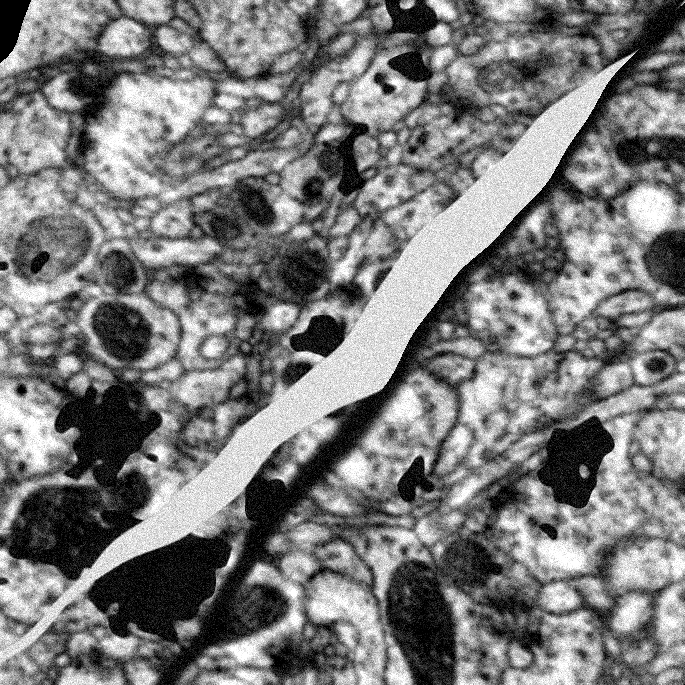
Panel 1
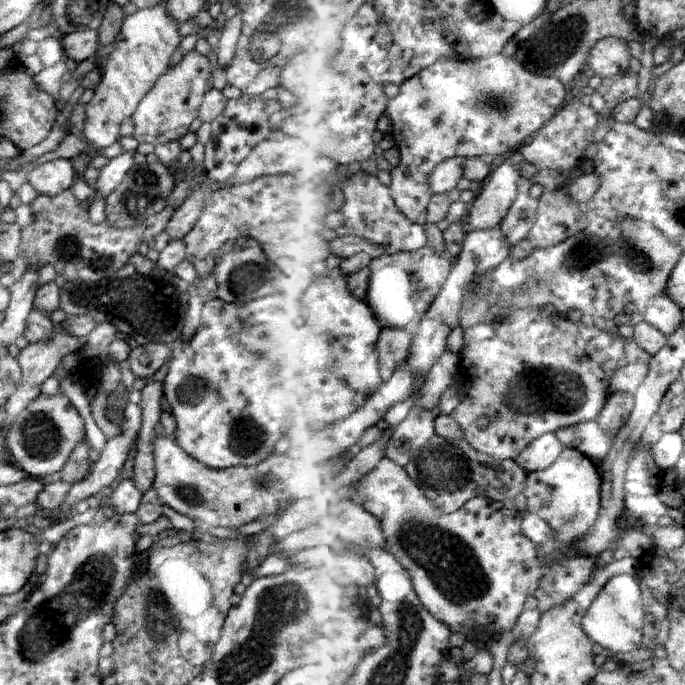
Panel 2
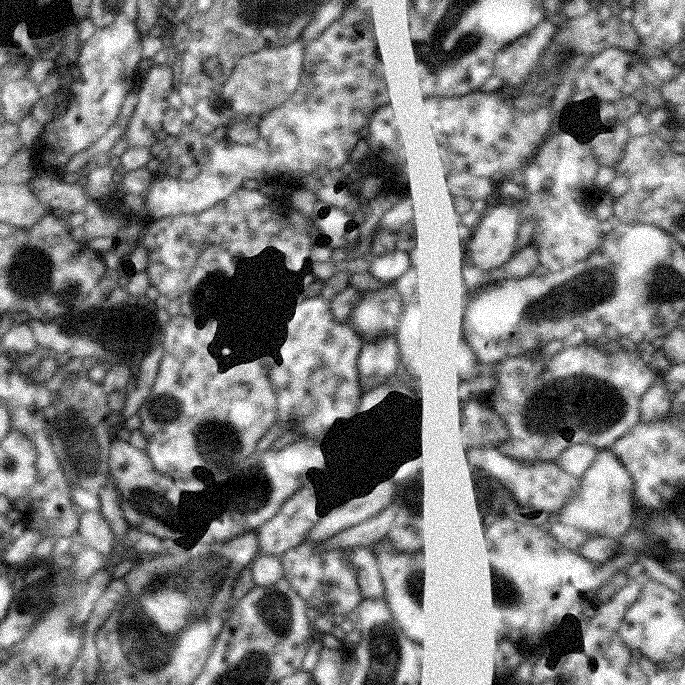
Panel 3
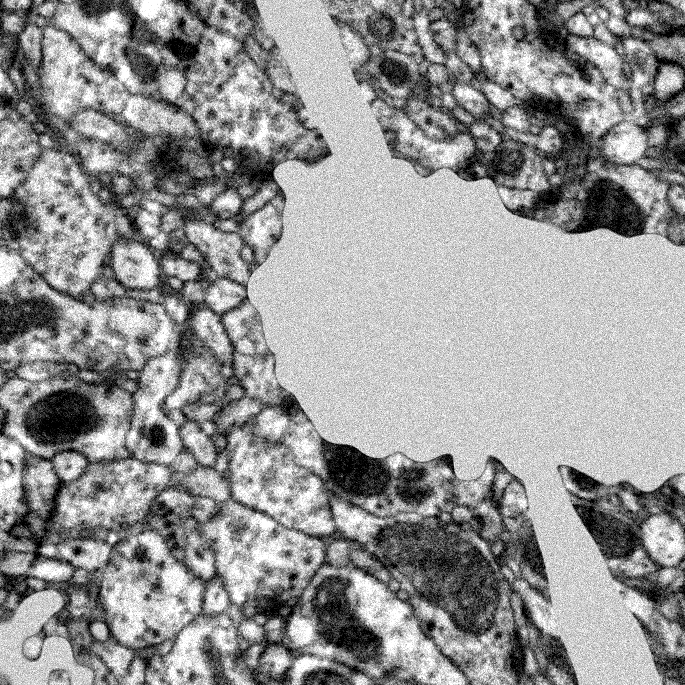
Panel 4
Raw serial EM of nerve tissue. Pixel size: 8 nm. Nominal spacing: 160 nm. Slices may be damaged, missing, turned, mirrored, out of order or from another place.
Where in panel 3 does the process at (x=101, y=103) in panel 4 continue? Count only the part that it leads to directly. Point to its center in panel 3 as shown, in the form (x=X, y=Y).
(x=514, y=62)

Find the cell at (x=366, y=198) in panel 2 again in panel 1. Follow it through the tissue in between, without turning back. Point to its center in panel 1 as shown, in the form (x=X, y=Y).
(x=508, y=315)

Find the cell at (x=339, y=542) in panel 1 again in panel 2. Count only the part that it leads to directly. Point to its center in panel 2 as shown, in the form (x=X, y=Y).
(x=356, y=527)

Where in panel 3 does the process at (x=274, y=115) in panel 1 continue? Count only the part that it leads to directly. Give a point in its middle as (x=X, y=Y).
(x=18, y=205)

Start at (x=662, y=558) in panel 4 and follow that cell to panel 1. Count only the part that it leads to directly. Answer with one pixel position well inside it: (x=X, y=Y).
(x=32, y=422)

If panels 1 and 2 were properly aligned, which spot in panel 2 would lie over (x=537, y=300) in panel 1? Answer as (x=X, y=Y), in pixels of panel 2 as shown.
(x=391, y=194)

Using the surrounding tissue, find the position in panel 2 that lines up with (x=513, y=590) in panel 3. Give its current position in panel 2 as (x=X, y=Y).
(x=468, y=570)

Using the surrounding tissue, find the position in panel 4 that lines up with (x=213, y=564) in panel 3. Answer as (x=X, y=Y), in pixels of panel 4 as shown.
(x=397, y=540)

